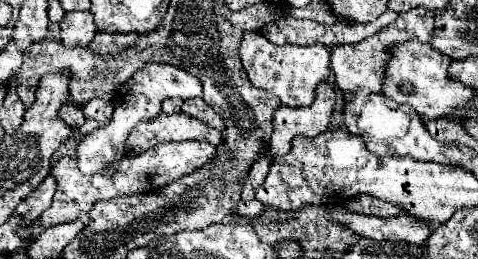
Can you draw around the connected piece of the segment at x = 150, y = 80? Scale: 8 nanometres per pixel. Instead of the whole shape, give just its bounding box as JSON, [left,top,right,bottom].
[76,63,203,175]

